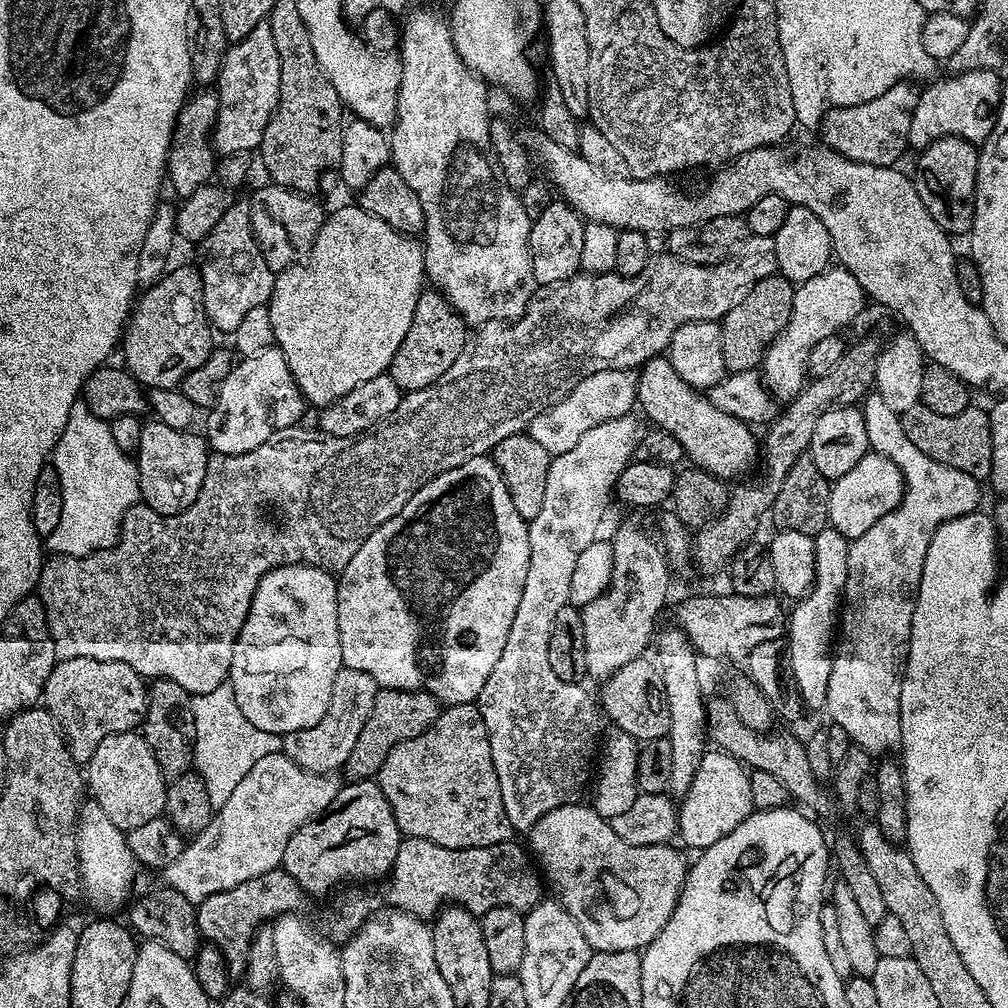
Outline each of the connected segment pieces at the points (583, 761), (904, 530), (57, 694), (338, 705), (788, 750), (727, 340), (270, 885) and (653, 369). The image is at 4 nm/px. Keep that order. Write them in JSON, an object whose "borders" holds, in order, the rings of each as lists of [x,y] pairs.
{"borders":[[[[629,414],[602,422],[594,426],[594,430],[586,430],[586,434],[582,434],[582,438],[578,438],[577,444],[566,450],[566,454],[553,456],[550,474],[546,474],[546,495],[542,510],[528,526],[530,566],[526,570],[526,586],[522,586],[518,614],[514,614],[514,623],[506,637],[502,658],[498,658],[490,678],[486,678],[486,686],[482,686],[480,691],[478,707],[490,738],[490,754],[494,758],[494,770],[502,790],[502,806],[506,810],[508,823],[517,833],[527,833],[550,810],[563,804],[577,803],[583,797],[580,795],[584,787],[590,784],[590,773],[598,752],[596,735],[600,732],[602,712],[593,693],[591,696],[588,692],[576,692],[580,690],[574,690],[573,685],[562,682],[562,678],[550,670],[550,630],[554,627],[558,610],[569,603],[570,581],[574,575],[574,566],[578,566],[578,558],[582,558],[582,550],[598,539],[599,532],[596,531],[604,520],[608,496],[610,500],[616,480],[636,455],[642,427],[634,417]]],[[[875,390],[869,391],[864,397],[862,411],[868,447],[871,451],[890,458],[890,462],[898,466],[904,476],[904,497],[900,499],[897,508],[890,510],[890,514],[869,524],[866,534],[849,543],[848,573],[842,593],[842,615],[838,620],[838,643],[832,656],[826,712],[832,715],[831,723],[835,727],[846,730],[849,741],[855,747],[866,750],[869,754],[892,754],[900,747],[900,695],[904,663],[908,661],[910,626],[914,622],[916,595],[920,589],[926,550],[930,550],[930,538],[934,538],[934,530],[938,530],[938,526],[981,507],[982,484],[970,474],[962,474],[962,470],[954,470],[954,466],[934,462],[934,458],[922,454],[922,450],[918,450],[918,446],[914,446],[914,442],[906,438],[900,413],[890,410],[890,406],[886,406],[886,401]]],[[[94,658],[57,660],[50,670],[50,678],[46,678],[42,704],[55,718],[72,757],[84,766],[94,750],[98,750],[102,738],[143,725],[148,709],[148,684],[126,662]]],[[[341,666],[334,682],[334,694],[330,694],[330,706],[326,706],[326,714],[322,714],[322,722],[283,737],[284,755],[308,772],[332,774],[343,769],[346,758],[350,758],[350,750],[354,750],[354,742],[358,742],[358,733],[362,726],[366,726],[366,718],[370,718],[370,710],[374,710],[377,691],[378,686],[370,674]]],[[[724,698],[724,700],[709,699],[706,707],[708,710],[706,736],[711,743],[712,740],[716,743],[713,745],[719,751],[732,755],[734,759],[739,760],[749,769],[766,770],[766,774],[778,778],[778,782],[782,782],[782,786],[786,786],[789,797],[797,805],[803,806],[805,809],[813,808],[813,810],[808,809],[813,813],[827,810],[828,800],[830,804],[829,793],[826,791],[825,785],[816,780],[813,771],[810,770],[804,749],[805,741],[801,737],[787,736],[784,732],[776,732],[777,730],[765,734],[763,731],[746,726],[737,718],[732,701],[728,698]]],[[[782,275],[762,278],[762,282],[758,282],[754,290],[750,290],[750,294],[746,294],[746,298],[742,298],[742,302],[719,321],[722,358],[726,358],[729,373],[750,372],[761,367],[768,348],[780,337],[790,318],[795,293],[794,284]]],[[[283,867],[266,870],[266,874],[258,874],[258,878],[246,878],[246,882],[238,882],[225,892],[210,894],[199,904],[196,910],[196,929],[200,931],[205,941],[211,942],[219,948],[228,963],[229,977],[243,977],[247,970],[249,937],[236,937],[236,927],[240,924],[240,916],[249,916],[260,926],[265,922],[275,921],[278,916],[295,913],[306,901],[306,893]]],[[[667,355],[651,356],[640,365],[636,377],[636,402],[639,411],[644,411],[655,427],[663,428],[680,443],[685,457],[695,467],[725,482],[747,477],[751,473],[748,471],[757,467],[758,436],[752,433],[755,431],[726,410],[718,410],[701,389],[682,382]]]]}

